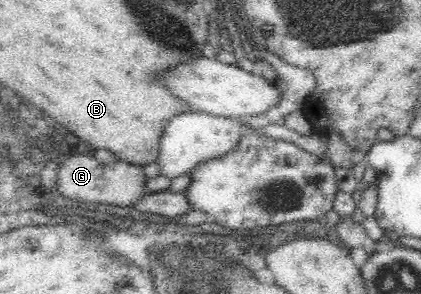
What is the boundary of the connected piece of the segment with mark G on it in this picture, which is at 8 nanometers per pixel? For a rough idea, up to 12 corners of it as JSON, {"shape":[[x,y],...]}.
{"shape":[[73,152],[61,160],[58,195],[126,207],[147,178],[124,160],[104,165]]}

